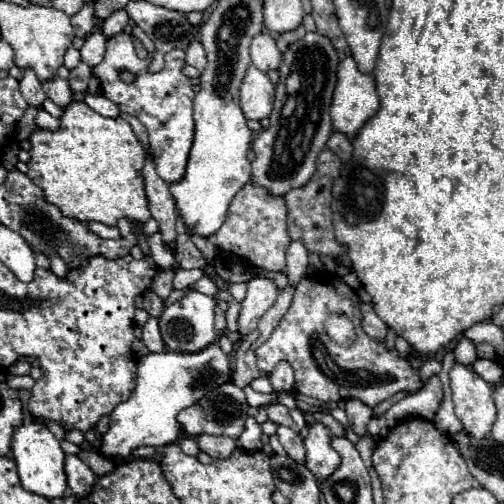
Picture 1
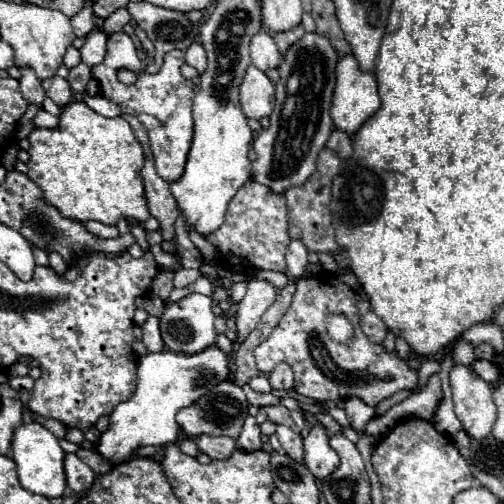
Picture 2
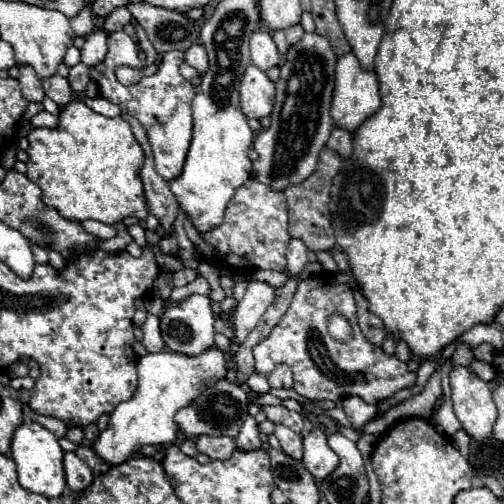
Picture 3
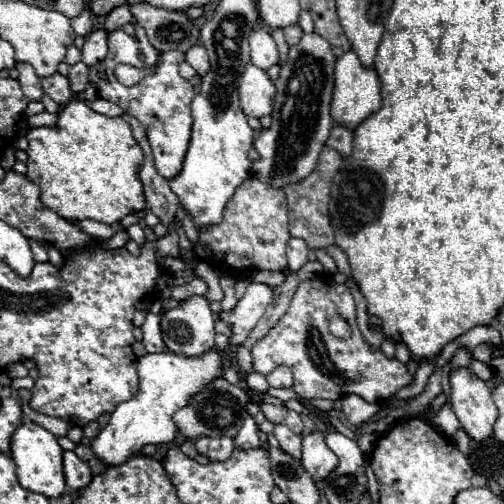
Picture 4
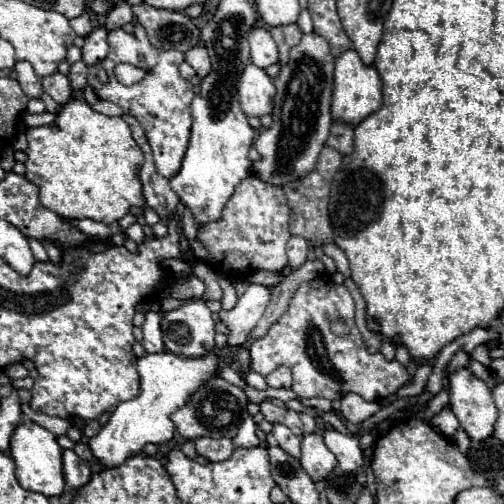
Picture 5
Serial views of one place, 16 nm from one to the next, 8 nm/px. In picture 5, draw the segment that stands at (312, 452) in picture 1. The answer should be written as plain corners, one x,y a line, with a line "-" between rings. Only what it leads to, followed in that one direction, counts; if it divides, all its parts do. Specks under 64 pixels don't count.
312,432
302,438
302,468
312,476
314,482
324,480
336,466
336,456
324,444
322,432

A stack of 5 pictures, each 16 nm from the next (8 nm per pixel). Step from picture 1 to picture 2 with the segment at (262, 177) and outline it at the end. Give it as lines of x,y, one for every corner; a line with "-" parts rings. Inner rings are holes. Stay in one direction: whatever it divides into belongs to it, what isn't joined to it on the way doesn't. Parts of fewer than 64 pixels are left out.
316,32
294,42
284,54
282,66
278,68
280,80
276,84
276,102
270,114
270,128
262,130
254,140
256,160
252,162
252,180
264,184
270,192
284,194
288,188
304,184
314,174
318,152
326,146
332,132
332,118
328,110
336,84
338,60
340,54
332,48
330,40
-
288,80
292,80
290,86
302,86
292,96
286,92

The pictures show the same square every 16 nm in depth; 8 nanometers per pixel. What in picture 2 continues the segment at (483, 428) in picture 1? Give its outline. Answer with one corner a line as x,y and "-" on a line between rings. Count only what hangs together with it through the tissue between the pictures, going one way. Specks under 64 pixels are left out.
456,364
450,370
450,386
454,412
464,424
468,436
482,440
490,434
496,422
496,406
492,400
492,388
472,368

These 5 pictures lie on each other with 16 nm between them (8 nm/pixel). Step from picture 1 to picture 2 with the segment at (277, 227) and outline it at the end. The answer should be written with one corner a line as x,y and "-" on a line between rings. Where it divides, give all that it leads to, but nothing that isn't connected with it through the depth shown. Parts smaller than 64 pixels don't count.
248,180
232,198
224,224
206,236
222,258
230,264
246,264
260,270
278,270
286,268
286,248
290,244
288,236
288,216
286,216
286,200
282,194
272,194
266,186
260,186

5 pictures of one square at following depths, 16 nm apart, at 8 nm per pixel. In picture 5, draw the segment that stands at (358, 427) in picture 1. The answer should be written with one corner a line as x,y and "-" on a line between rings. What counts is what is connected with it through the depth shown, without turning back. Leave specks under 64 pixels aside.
344,394
340,398
340,402
342,402
340,412
352,424
362,424
364,420
372,418
380,410
380,404
378,402
366,402
364,398
360,398
356,394

